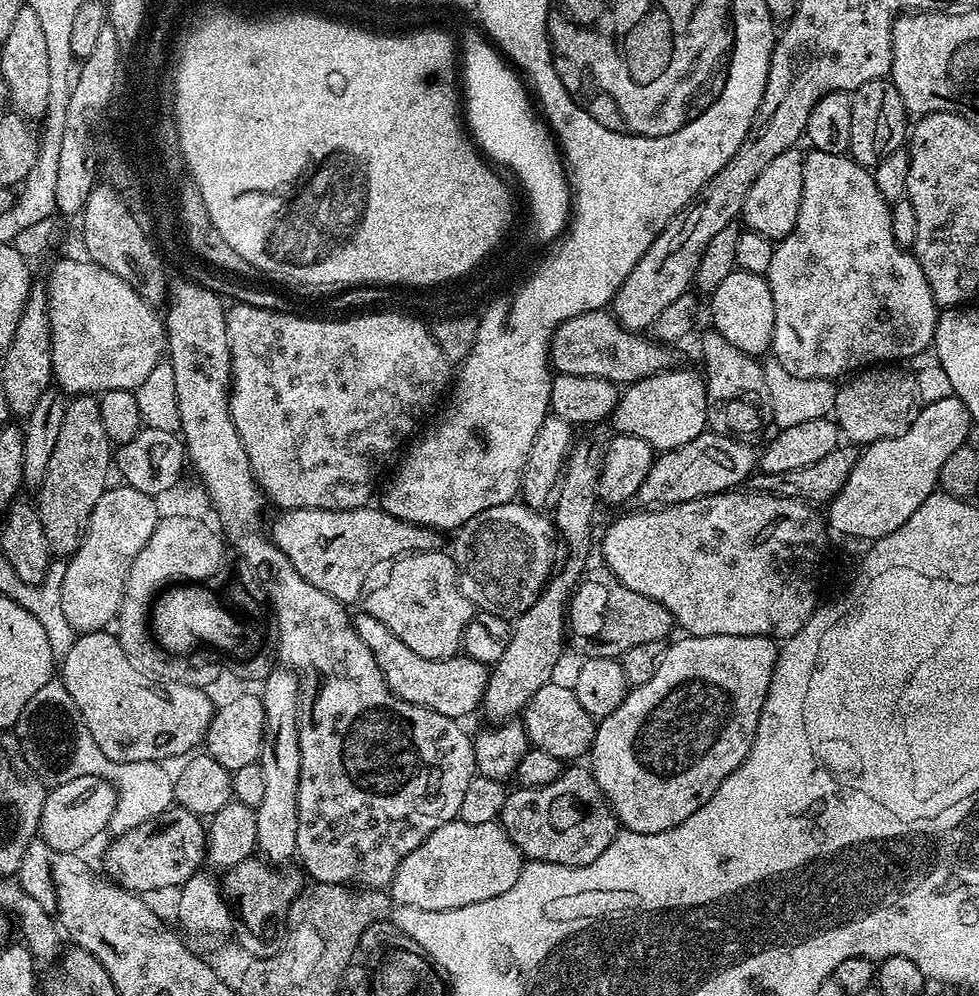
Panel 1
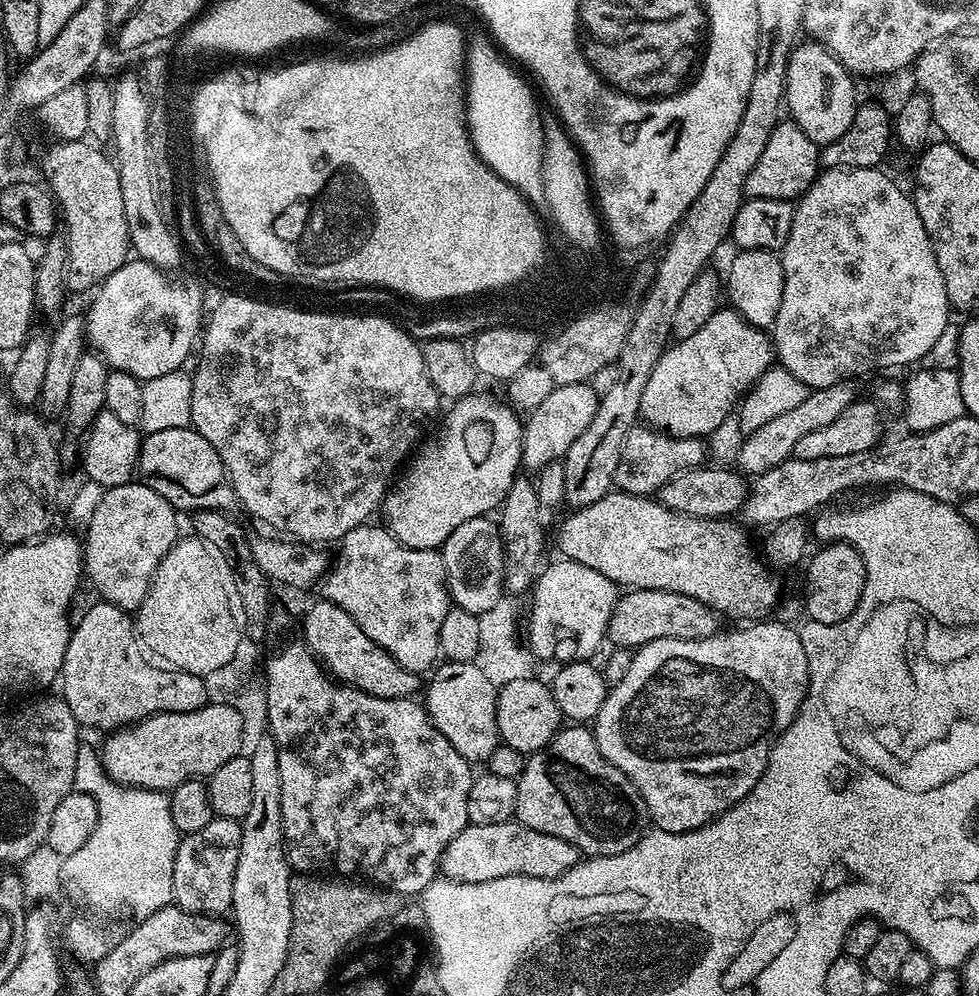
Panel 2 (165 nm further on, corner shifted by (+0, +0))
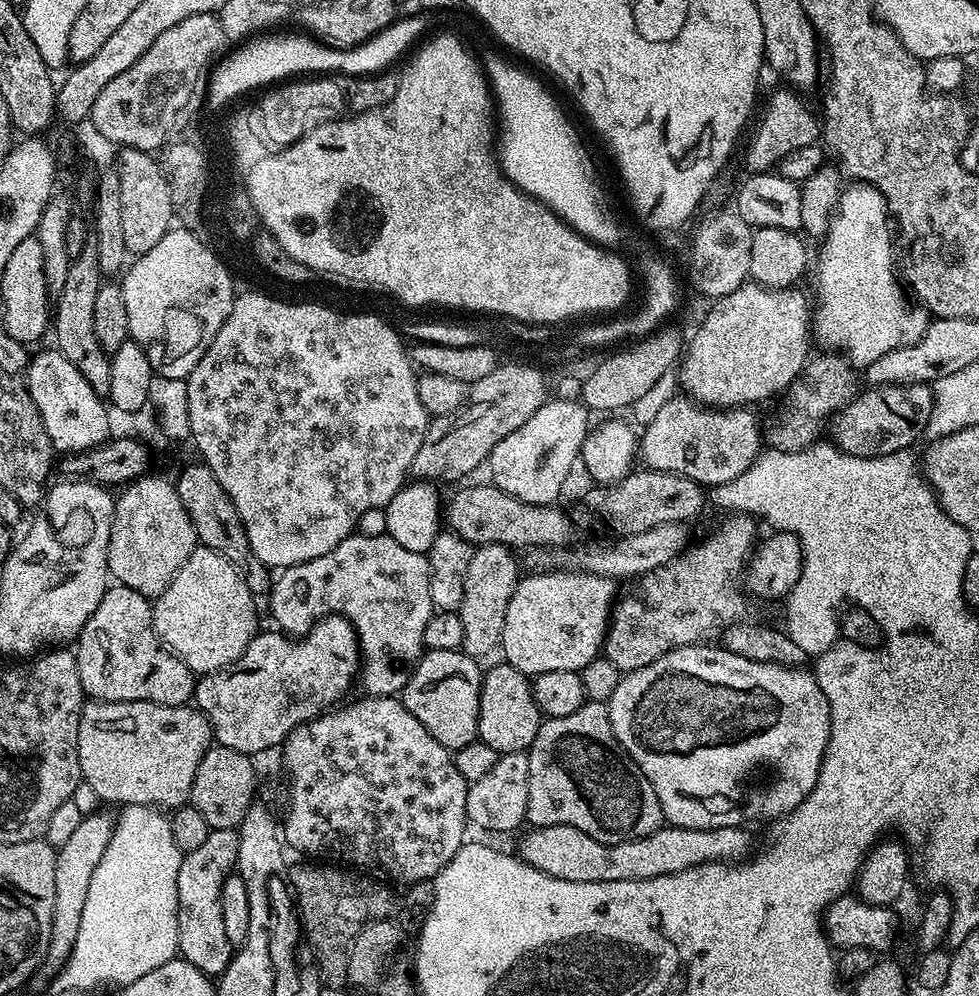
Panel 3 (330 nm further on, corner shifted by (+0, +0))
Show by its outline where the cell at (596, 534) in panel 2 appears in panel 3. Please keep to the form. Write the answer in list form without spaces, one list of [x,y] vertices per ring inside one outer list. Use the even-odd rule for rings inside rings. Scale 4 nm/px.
[[[472,484],[452,496],[452,501],[446,504],[446,524],[454,534],[458,534],[466,542],[474,546],[481,544],[504,544],[513,550],[530,548],[562,548],[573,543],[572,520],[556,504],[527,504],[510,494],[506,494],[495,484]]]

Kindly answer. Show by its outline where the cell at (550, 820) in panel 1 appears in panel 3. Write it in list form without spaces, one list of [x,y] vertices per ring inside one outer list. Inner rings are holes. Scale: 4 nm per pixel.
[[[588,700],[566,718],[547,717],[527,753],[530,794],[526,810],[532,828],[574,826],[598,842],[617,844],[654,834],[665,823],[654,786],[626,754],[610,726],[607,704]]]

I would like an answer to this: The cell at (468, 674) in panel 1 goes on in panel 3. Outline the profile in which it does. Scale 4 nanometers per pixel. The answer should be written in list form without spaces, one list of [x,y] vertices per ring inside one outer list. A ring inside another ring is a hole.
[[[324,616],[305,636],[299,638],[279,630],[271,631],[257,631],[250,646],[240,652],[235,664],[201,675],[194,693],[195,707],[212,723],[215,743],[221,748],[238,750],[251,757],[260,750],[280,748],[284,739],[298,726],[323,716],[333,706],[339,705],[352,684],[354,688],[362,667],[360,639],[345,616]]]

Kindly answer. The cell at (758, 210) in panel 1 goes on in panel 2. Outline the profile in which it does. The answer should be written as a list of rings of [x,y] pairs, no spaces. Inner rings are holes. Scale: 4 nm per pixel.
[[[791,118],[781,119],[770,134],[770,142],[766,142],[766,150],[762,150],[762,158],[758,158],[758,166],[754,166],[746,178],[745,197],[799,201],[822,171],[820,149],[821,145],[806,138],[806,134],[802,134],[800,127]]]

